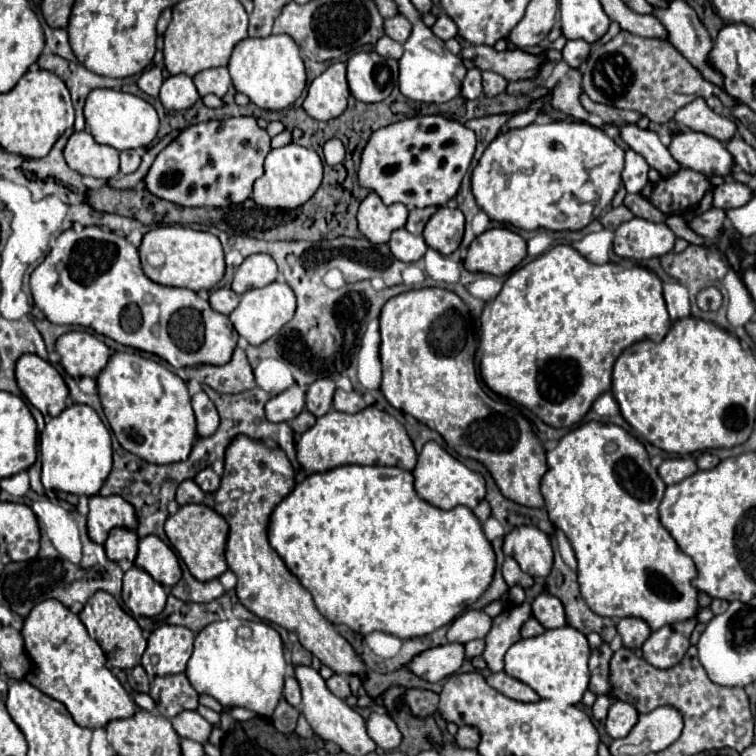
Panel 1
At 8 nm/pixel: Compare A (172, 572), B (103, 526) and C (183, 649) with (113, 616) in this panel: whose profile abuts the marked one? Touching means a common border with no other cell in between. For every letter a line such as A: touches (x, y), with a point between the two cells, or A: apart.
A: apart
B: apart
C: touches (145, 649)

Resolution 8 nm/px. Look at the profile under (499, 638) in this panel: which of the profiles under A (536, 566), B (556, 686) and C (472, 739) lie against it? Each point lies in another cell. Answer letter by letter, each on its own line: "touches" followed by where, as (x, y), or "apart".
A: apart
B: touches (507, 650)
C: apart

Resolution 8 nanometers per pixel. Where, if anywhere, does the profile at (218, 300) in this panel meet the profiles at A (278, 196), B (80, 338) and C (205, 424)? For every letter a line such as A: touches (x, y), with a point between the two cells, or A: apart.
A: apart
B: apart
C: apart

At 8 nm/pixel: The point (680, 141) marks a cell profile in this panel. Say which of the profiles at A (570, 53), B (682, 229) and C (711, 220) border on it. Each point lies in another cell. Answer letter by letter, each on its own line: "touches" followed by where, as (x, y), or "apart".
A: apart
B: apart
C: apart

